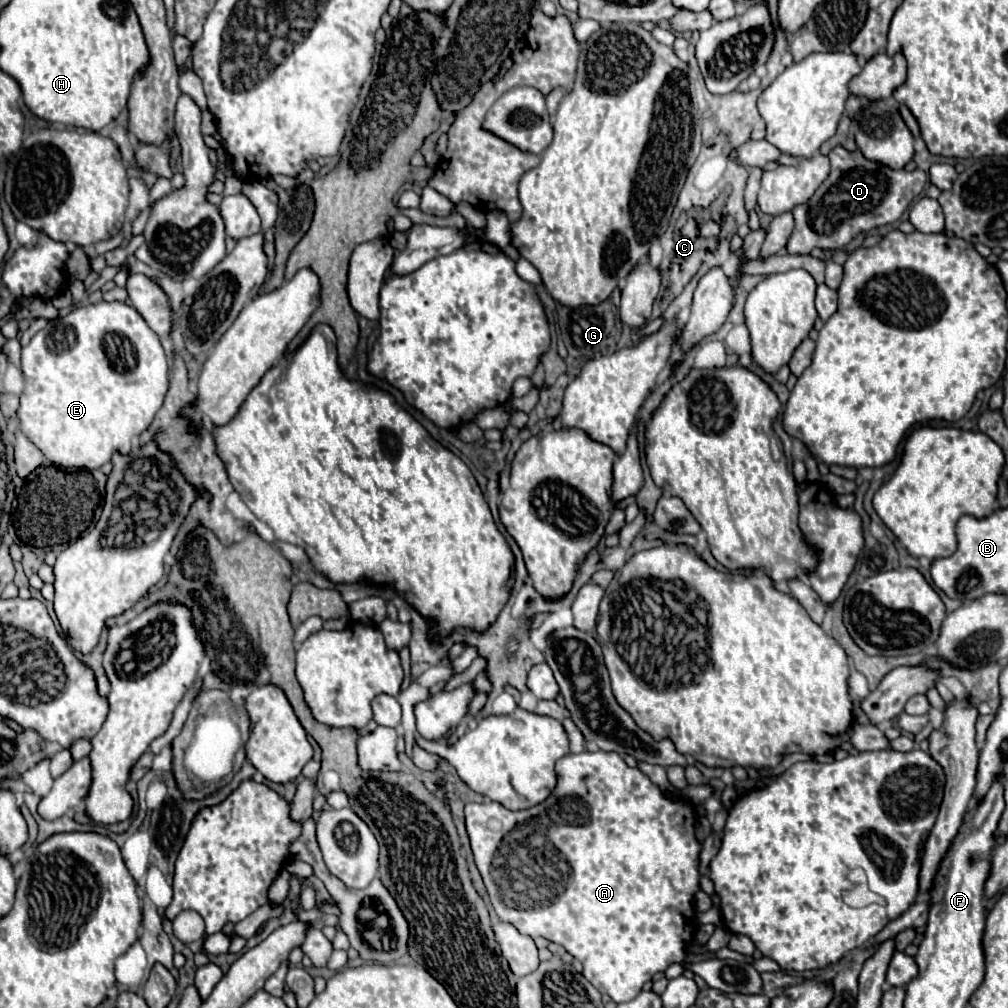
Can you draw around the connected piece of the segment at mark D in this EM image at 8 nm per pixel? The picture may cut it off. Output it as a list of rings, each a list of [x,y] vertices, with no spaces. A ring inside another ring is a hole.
[[[837,146],[829,152],[831,174],[817,188],[809,202],[793,210],[795,230],[787,242],[787,254],[809,254],[813,248],[841,250],[853,238],[879,226],[891,224],[903,216],[907,206],[923,192],[927,174],[923,170],[891,170],[879,162],[867,160],[859,150],[849,152]]]

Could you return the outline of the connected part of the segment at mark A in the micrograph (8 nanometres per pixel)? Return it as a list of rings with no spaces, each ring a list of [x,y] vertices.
[[[581,752],[581,754],[567,754],[555,766],[557,770],[557,786],[553,794],[529,808],[529,810],[507,810],[499,802],[485,802],[485,804],[465,804],[465,826],[471,840],[471,850],[475,854],[475,864],[483,876],[487,886],[491,904],[499,916],[499,920],[513,924],[521,934],[531,938],[543,936],[549,942],[561,944],[575,960],[583,964],[583,976],[601,992],[611,996],[613,1002],[627,1002],[637,998],[643,990],[643,984],[649,982],[657,972],[665,972],[669,964],[683,962],[685,950],[693,942],[695,934],[695,910],[693,910],[693,896],[699,890],[699,850],[701,844],[695,838],[695,810],[687,800],[667,798],[639,768],[629,768],[619,754],[613,752]]]

